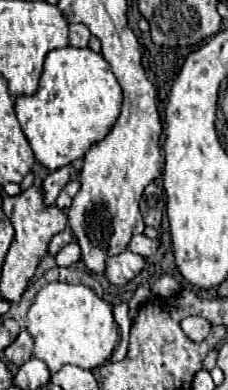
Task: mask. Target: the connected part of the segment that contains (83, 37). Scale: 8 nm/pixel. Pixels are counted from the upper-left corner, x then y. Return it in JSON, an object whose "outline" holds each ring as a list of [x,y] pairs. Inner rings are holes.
{"outline":[[[70,24],[68,30],[70,30],[70,46],[76,46],[76,48],[88,46],[90,30],[84,24]]]}

